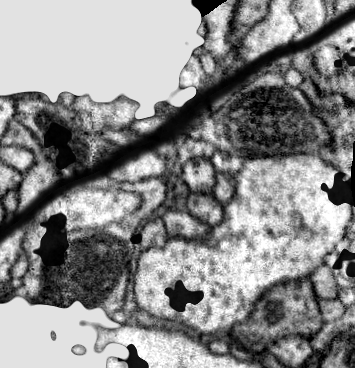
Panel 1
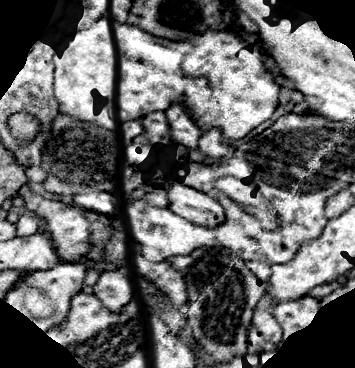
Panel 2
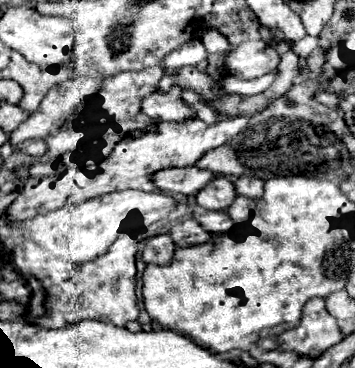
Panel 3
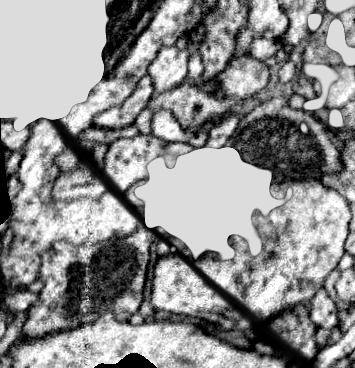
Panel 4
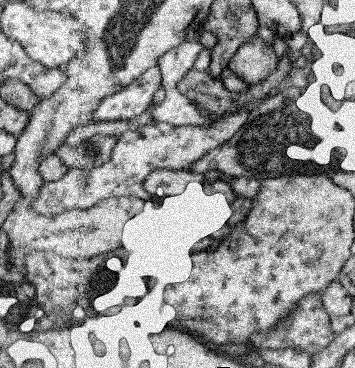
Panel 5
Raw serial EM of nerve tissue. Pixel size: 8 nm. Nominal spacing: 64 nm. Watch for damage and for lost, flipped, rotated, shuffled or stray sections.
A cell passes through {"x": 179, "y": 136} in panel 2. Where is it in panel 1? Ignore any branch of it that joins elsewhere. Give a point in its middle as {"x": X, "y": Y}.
{"x": 179, "y": 224}

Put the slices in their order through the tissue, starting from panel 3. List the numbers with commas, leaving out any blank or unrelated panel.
3, 5, 4, 1, 2

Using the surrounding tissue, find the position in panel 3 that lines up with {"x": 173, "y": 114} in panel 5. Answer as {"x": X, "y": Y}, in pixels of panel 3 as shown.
{"x": 176, "y": 114}

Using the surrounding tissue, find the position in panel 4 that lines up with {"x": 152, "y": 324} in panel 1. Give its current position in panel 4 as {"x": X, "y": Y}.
{"x": 168, "y": 323}

